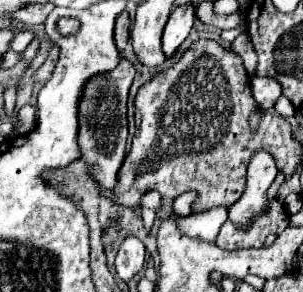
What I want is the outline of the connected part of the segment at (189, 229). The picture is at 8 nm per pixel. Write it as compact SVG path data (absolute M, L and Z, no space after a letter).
M217 206L217 208L197 212L191 216L179 216L177 228L189 238L199 238L209 244L215 244L217 232L225 220L227 220L227 208Z

